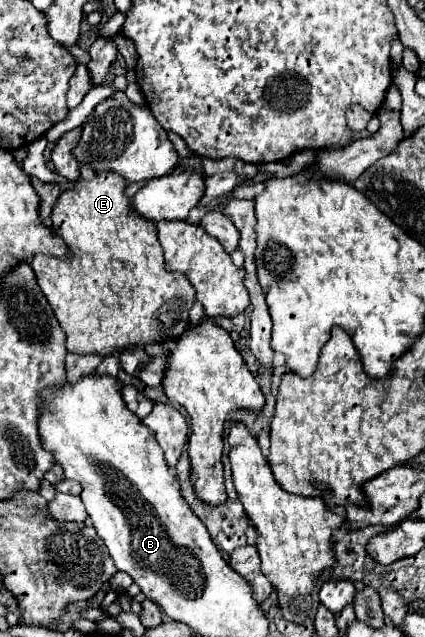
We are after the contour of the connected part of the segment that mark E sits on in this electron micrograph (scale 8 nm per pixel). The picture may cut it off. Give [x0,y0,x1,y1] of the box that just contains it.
[31,172,195,358]

